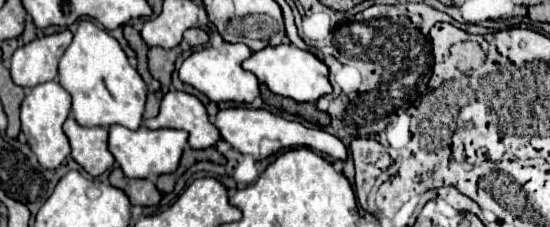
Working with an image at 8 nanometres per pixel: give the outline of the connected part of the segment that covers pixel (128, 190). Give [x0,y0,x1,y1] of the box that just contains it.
[109,168,161,206]

